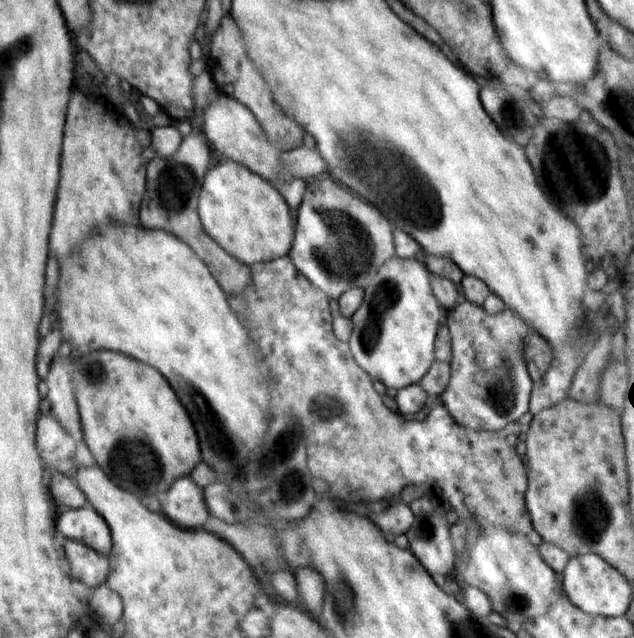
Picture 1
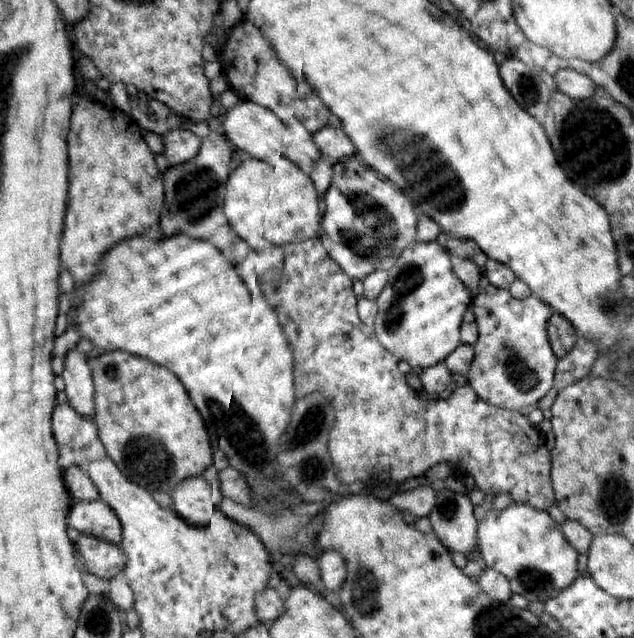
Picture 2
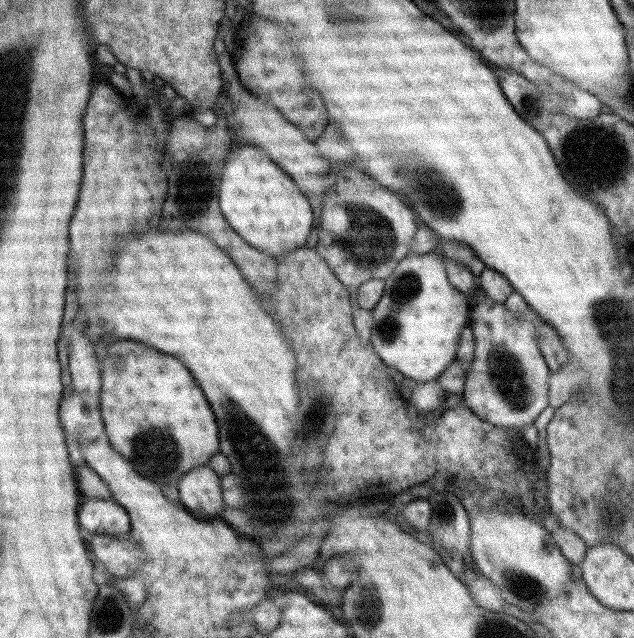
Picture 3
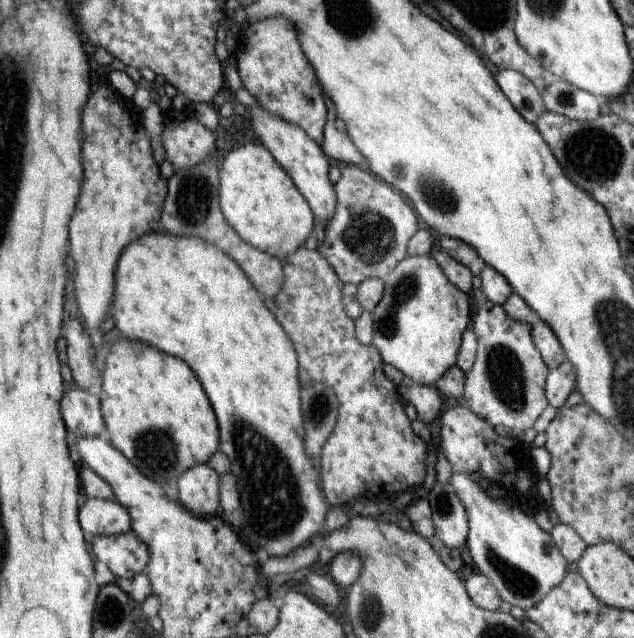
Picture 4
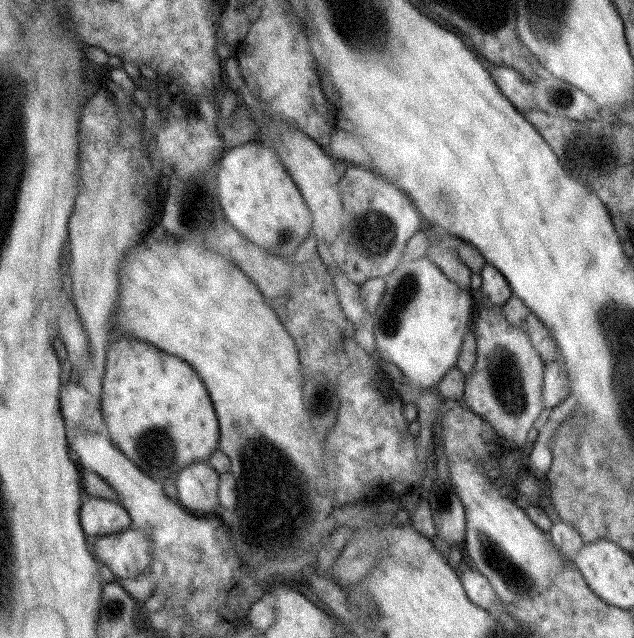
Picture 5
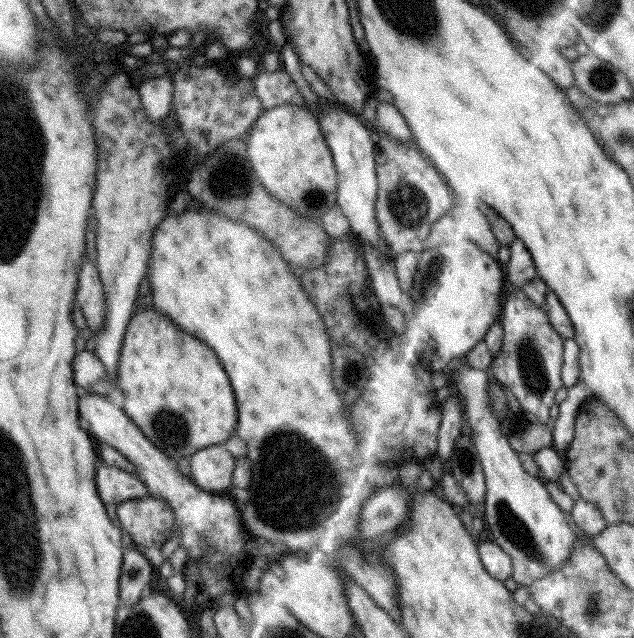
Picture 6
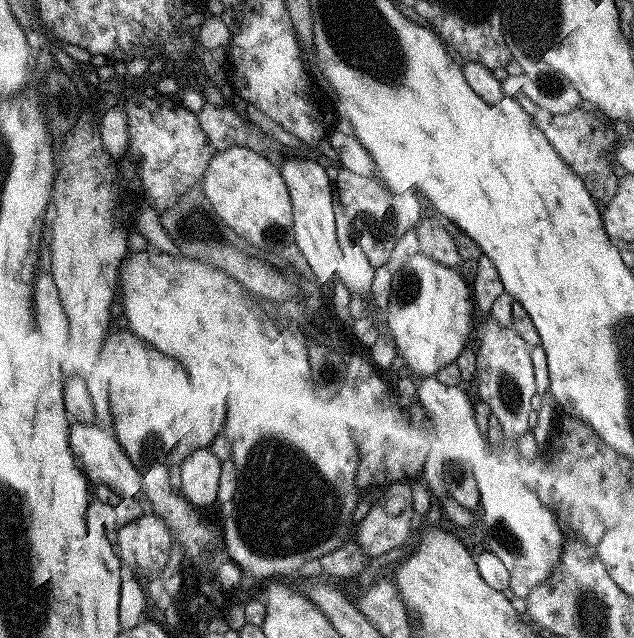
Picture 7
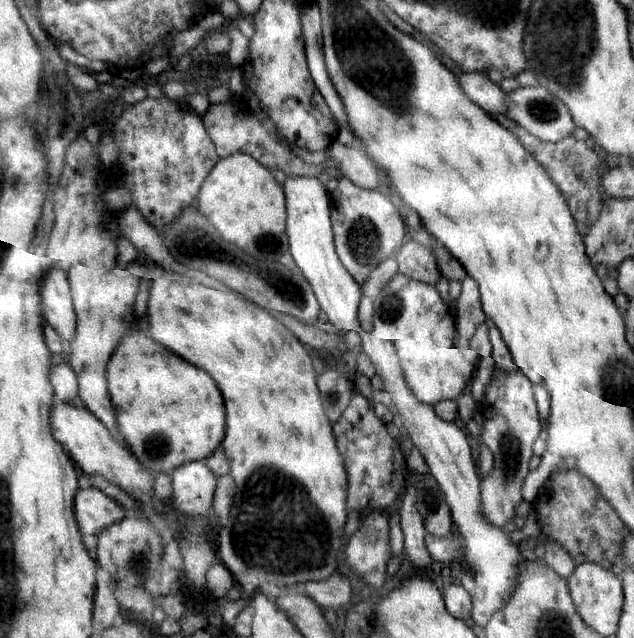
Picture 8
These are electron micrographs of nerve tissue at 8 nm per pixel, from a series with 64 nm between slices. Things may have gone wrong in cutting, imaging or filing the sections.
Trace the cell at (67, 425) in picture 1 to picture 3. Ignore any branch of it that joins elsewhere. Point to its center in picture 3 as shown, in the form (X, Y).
(87, 370)

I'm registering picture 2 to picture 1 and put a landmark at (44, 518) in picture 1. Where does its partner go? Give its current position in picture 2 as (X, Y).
(55, 510)

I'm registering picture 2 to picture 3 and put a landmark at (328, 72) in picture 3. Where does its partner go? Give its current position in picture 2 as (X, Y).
(330, 62)

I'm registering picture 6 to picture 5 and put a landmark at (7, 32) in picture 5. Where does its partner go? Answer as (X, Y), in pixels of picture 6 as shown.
(16, 19)

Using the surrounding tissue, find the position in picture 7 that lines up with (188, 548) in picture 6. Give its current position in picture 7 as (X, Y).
(178, 578)

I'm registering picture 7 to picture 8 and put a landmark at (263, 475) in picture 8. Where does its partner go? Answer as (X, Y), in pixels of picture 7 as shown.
(265, 454)

